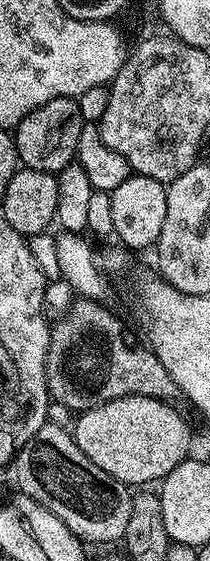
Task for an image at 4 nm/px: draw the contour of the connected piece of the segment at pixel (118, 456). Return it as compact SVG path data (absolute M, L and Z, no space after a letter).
M131 394L85 410L77 417L80 419L76 422L76 430L74 429L78 448L82 448L82 452L86 452L86 456L94 460L94 464L98 464L98 468L129 488L140 488L143 482L159 483L190 454L188 445L192 442L192 434L188 431L188 422L172 406L175 405L171 401L163 402L150 396Z

